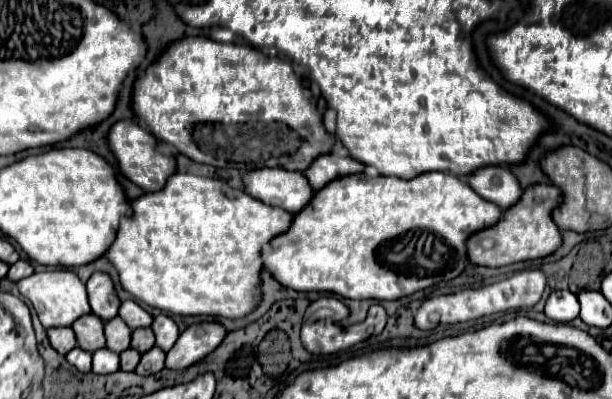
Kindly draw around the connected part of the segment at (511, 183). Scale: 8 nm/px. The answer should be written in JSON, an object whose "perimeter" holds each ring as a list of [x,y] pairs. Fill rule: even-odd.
{"perimeter":[[[483,167],[469,177],[469,185],[477,195],[497,203],[503,211],[521,197],[523,189],[517,177],[505,167]]]}

